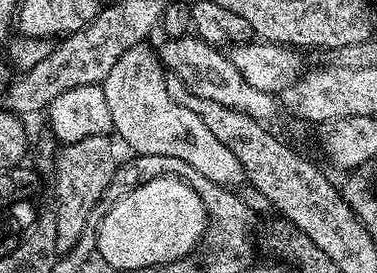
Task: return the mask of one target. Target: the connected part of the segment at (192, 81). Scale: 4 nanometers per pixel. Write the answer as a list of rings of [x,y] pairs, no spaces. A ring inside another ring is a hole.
[[[196,34],[189,35],[178,36],[175,40],[166,40],[162,48],[160,47],[160,59],[167,73],[179,76],[194,96],[235,108],[237,112],[243,112],[253,120],[271,122],[270,120],[277,118],[280,104],[275,93],[256,90],[256,86],[248,86],[248,82],[244,82],[244,74],[236,70],[233,59],[227,53],[226,56],[222,53],[225,51],[204,42]]]

